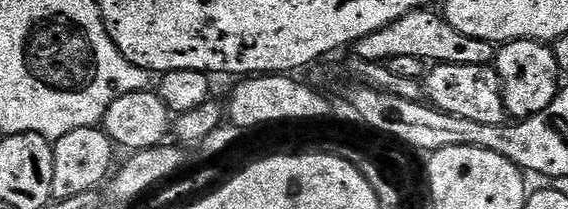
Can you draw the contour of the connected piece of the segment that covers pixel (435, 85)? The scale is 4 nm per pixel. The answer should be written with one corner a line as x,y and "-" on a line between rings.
434,64
425,75
425,99
438,111
481,121
481,125
501,125
508,118
503,100
503,82
494,66

